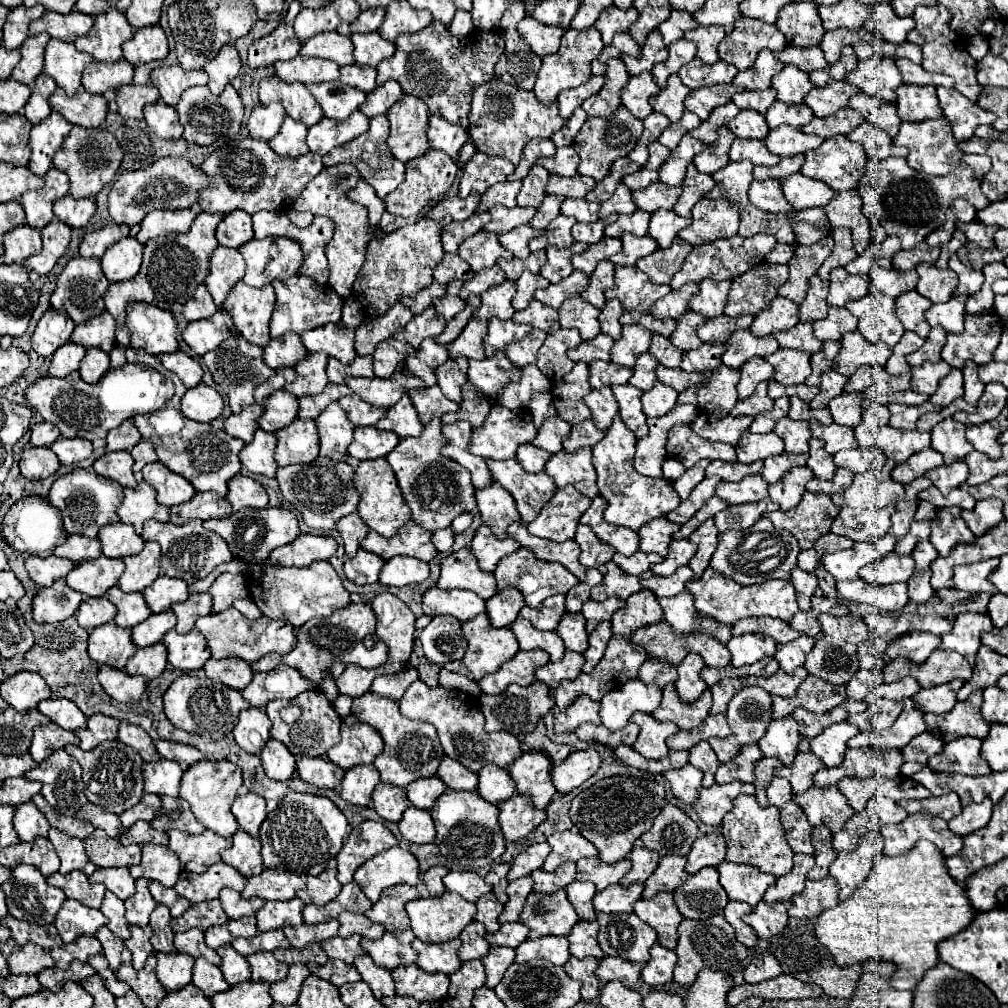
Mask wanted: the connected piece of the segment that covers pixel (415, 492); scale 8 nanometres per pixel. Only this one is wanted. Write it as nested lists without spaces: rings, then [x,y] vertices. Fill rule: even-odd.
[[[433,419],[429,427],[425,427],[421,437],[401,439],[399,445],[387,455],[387,461],[393,467],[397,483],[401,487],[403,499],[411,509],[411,519],[429,531],[443,529],[443,525],[449,527],[451,521],[465,511],[477,511],[475,487],[471,485],[469,471],[457,461],[445,459],[445,455],[441,455],[441,449],[447,445],[441,427],[441,419]]]

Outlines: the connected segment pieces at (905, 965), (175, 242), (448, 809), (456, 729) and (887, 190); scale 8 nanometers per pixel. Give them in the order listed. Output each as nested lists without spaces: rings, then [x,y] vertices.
[[[921,841],[913,851],[909,851],[909,855],[903,855],[901,859],[879,855],[859,891],[855,891],[855,895],[847,901],[841,901],[837,907],[823,911],[821,917],[817,917],[815,935],[829,951],[833,951],[835,963],[841,967],[865,963],[869,959],[895,963],[897,971],[891,979],[893,987],[913,991],[923,979],[925,971],[939,963],[937,945],[943,939],[949,939],[969,927],[973,917],[975,909],[971,907],[969,897],[965,895],[965,887],[949,875],[945,867],[945,855],[937,847],[933,847],[933,843]]]
[[[201,213],[191,229],[187,233],[173,233],[165,237],[157,237],[149,243],[145,243],[145,253],[143,253],[143,265],[141,271],[137,273],[135,279],[131,281],[121,281],[121,283],[111,283],[109,291],[105,295],[105,307],[117,321],[117,345],[119,347],[129,347],[129,331],[125,325],[125,309],[133,301],[143,301],[157,305],[159,309],[171,311],[171,307],[179,301],[185,303],[205,281],[209,275],[209,265],[211,265],[211,255],[219,247],[215,239],[215,229],[221,223],[223,215],[221,213]]]
[[[449,791],[443,793],[431,809],[437,839],[435,843],[441,849],[441,855],[461,869],[481,869],[493,865],[505,853],[505,839],[499,829],[499,809],[491,803],[485,803],[475,791]]]
[[[415,681],[401,699],[401,715],[415,721],[427,721],[437,729],[445,753],[465,765],[469,771],[479,773],[481,767],[495,763],[501,769],[509,769],[521,755],[521,741],[505,731],[485,733],[479,699],[463,691],[449,691],[443,687],[429,687],[423,681]]]
[[[965,154],[961,164],[947,177],[921,175],[919,171],[913,171],[903,157],[887,157],[883,161],[869,159],[867,171],[857,185],[857,191],[861,191],[861,197],[869,211],[873,205],[873,217],[877,217],[887,235],[897,235],[903,249],[911,249],[925,241],[925,237],[941,227],[941,223],[945,223],[945,213],[957,197],[967,199],[977,211],[989,205],[989,199],[981,193],[979,183],[973,179],[973,171],[985,169],[991,169],[991,159],[984,154]]]

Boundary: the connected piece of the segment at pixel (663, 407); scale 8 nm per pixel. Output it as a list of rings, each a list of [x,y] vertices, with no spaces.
[[[657,381],[655,387],[651,391],[645,391],[641,397],[643,413],[647,417],[663,417],[669,411],[673,411],[673,407],[677,405],[677,397],[679,393],[673,391],[673,387],[667,387]]]

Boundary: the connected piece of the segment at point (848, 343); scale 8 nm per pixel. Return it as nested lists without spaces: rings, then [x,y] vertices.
[[[853,331],[843,335],[841,351],[833,359],[833,369],[841,375],[851,377],[857,367],[863,365],[885,365],[891,355],[891,349],[885,343],[869,343],[861,333]]]

